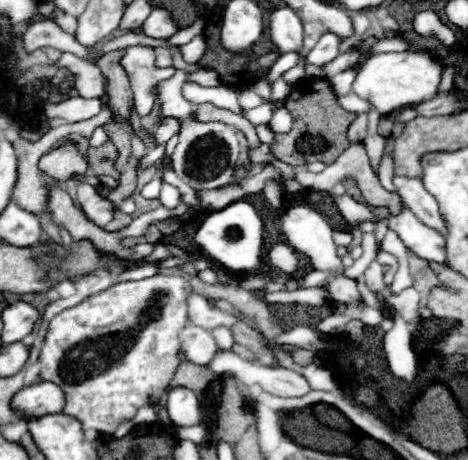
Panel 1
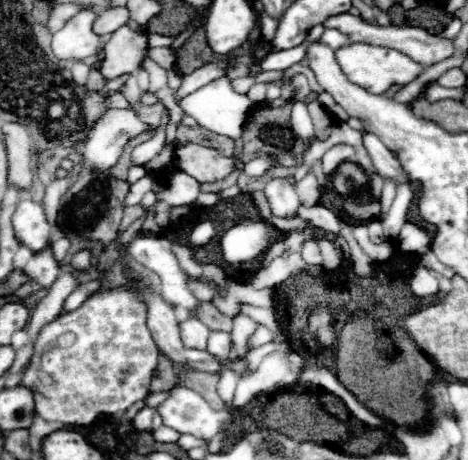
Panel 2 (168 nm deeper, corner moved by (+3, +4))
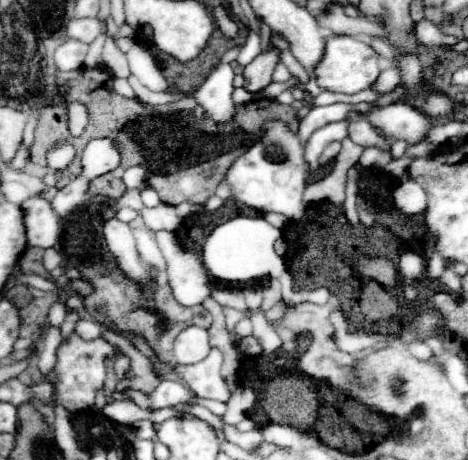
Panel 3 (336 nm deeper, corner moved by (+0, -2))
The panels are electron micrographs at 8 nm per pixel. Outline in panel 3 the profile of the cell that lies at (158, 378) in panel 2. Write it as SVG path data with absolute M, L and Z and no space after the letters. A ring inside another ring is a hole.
M105 333L105 337L107 337L121 353L125 353L125 355L131 359L131 367L133 367L133 371L129 373L129 377L123 379L123 381L119 381L117 391L123 391L125 387L127 387L127 389L133 387L133 389L139 389L139 391L145 391L145 393L153 391L153 389L159 385L159 381L161 381L159 375L157 375L157 371L155 371L155 367L153 367L153 361L151 361L149 357L145 357L143 353L139 353L139 351L133 347L133 343L131 343L129 339L125 339L125 335Z

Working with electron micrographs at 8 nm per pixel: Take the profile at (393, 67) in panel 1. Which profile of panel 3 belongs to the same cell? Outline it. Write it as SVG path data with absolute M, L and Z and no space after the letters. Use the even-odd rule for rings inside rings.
M337 35L327 41L325 57L321 59L321 63L315 69L315 77L317 77L317 83L321 89L333 91L333 93L347 93L347 95L359 93L363 89L373 89L379 73L381 73L379 53L363 39L355 39L355 37L347 37L347 35Z

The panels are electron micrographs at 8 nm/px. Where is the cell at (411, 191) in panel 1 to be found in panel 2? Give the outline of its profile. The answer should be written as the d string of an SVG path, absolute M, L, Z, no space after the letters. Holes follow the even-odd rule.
M364 131L362 141L364 141L364 147L366 147L374 167L378 169L378 173L384 179L394 179L396 183L406 183L408 181L404 169L400 169L400 161L392 155L392 151L374 133Z

